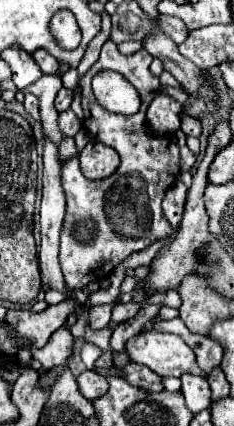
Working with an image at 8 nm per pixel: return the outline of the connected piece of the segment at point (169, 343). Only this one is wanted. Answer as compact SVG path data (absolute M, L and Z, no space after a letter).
M159 331L139 333L125 343L125 351L131 361L149 367L161 377L181 377L185 373L207 377L199 371L191 347L179 335Z

